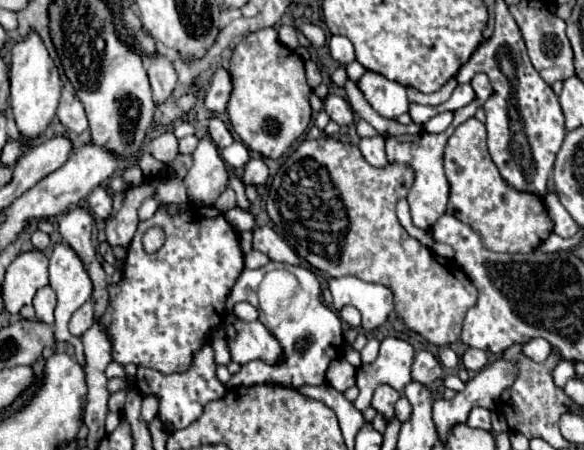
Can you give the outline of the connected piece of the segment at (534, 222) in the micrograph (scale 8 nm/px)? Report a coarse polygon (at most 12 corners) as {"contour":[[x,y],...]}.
{"contour":[[485,125],[445,147],[447,213],[487,249],[531,253],[551,235],[543,199],[503,181]]}

